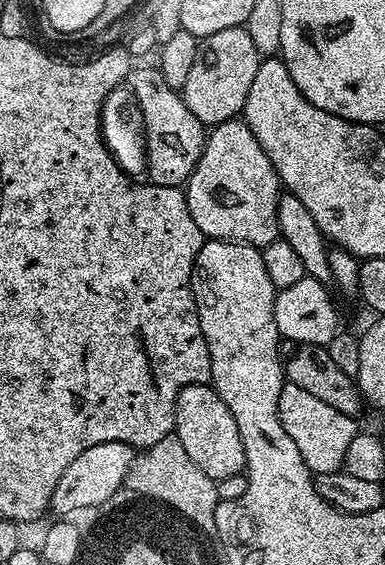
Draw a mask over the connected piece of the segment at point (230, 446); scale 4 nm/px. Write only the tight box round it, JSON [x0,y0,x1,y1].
[174,382,247,482]

